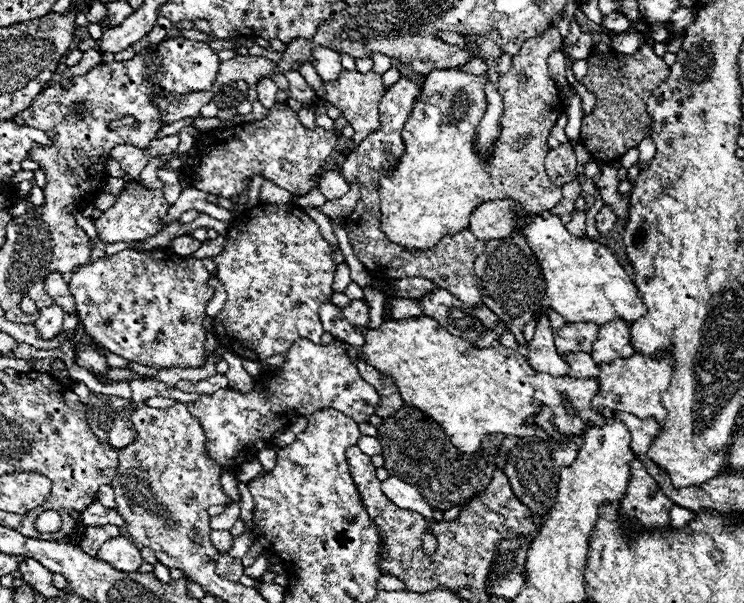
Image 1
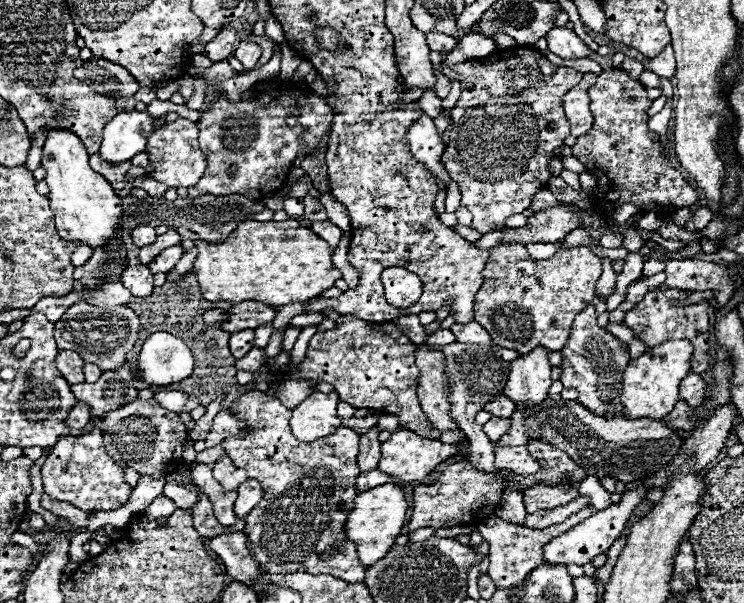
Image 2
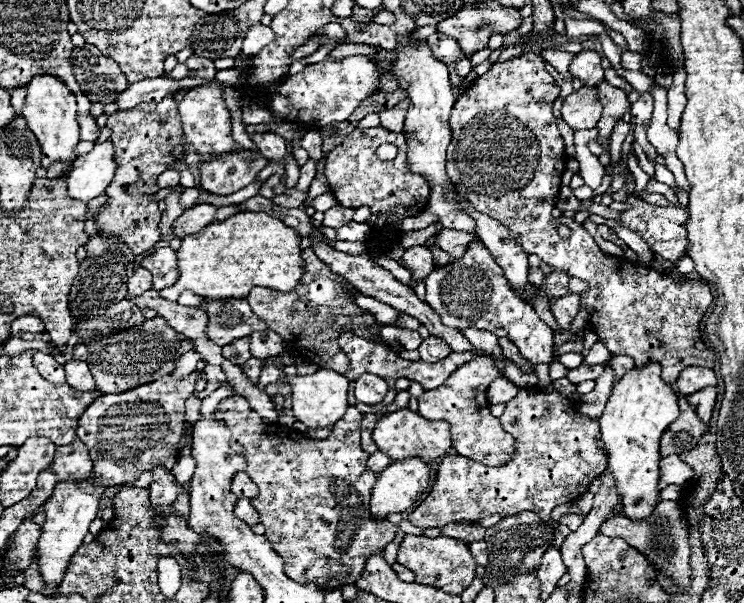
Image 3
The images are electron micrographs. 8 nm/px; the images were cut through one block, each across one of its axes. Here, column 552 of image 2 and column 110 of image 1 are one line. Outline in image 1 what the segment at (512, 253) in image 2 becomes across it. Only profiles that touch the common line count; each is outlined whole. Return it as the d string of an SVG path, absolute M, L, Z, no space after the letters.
M170 248L152 252L122 250L114 256L104 256L76 268L68 286L78 304L84 330L106 350L130 362L154 368L198 368L204 364L206 330L202 326L202 320L206 318L206 304L214 296L214 288L206 284L208 278L210 272L202 266L200 260L184 260Z

